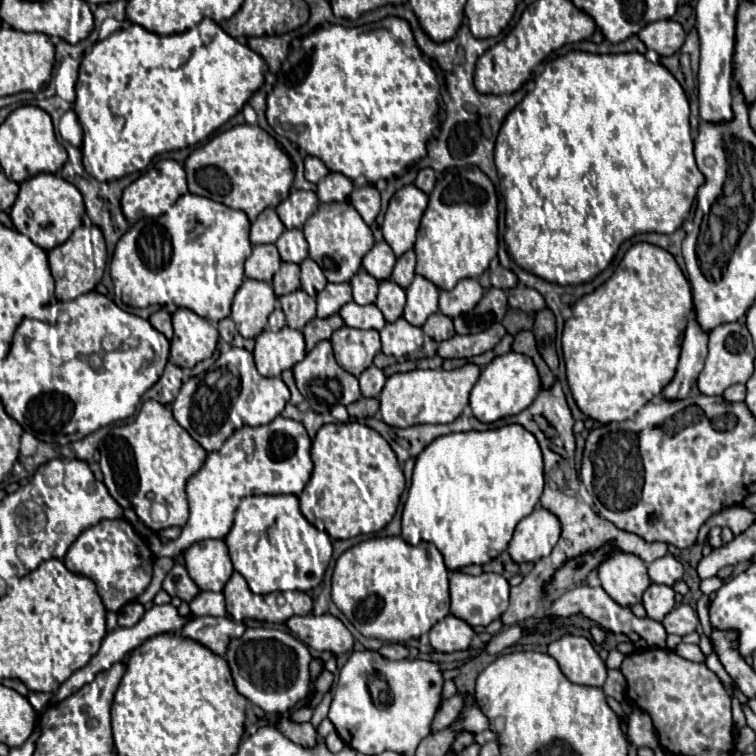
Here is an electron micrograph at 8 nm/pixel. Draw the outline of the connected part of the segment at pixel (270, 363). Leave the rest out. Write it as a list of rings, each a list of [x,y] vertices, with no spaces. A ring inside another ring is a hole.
[[[282,327],[280,331],[262,331],[256,337],[254,361],[264,377],[280,377],[284,369],[292,369],[306,357],[304,335],[298,329]]]

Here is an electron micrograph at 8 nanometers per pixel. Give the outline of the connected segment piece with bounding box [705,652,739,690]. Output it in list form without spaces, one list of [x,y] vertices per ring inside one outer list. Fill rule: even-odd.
[[[713,652],[712,656],[706,656],[705,664],[706,666],[713,671],[724,683],[733,685],[734,688],[738,690],[738,685],[733,679],[728,675],[716,654]]]

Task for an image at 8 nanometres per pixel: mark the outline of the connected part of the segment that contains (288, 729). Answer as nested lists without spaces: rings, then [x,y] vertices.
[[[278,719],[278,729],[290,739],[294,741],[296,745],[302,745],[302,747],[316,747],[318,743],[318,735],[314,731],[314,727],[310,723],[302,723],[302,725],[294,725],[286,719]]]

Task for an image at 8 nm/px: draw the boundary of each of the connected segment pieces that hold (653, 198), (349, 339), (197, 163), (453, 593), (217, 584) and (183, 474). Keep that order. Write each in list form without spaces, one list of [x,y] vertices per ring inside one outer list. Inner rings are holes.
[[[570,51],[562,57],[554,57],[546,61],[542,71],[534,77],[534,89],[508,113],[496,138],[494,159],[496,159],[496,169],[500,175],[500,191],[504,195],[506,205],[504,241],[508,245],[508,253],[512,255],[512,259],[520,267],[524,267],[524,271],[532,271],[534,275],[550,283],[558,283],[558,285],[586,283],[610,265],[622,241],[630,239],[632,235],[646,233],[646,231],[674,233],[682,225],[682,221],[688,217],[696,191],[704,183],[704,175],[700,173],[694,161],[694,139],[690,133],[688,117],[690,117],[688,99],[680,83],[674,79],[674,75],[664,65],[648,61],[638,51],[618,53],[618,55]]]
[[[346,325],[332,335],[330,343],[338,365],[356,377],[372,365],[374,355],[380,351],[378,331],[360,331]]]
[[[248,123],[222,131],[202,143],[188,155],[184,169],[190,193],[224,203],[232,209],[240,209],[250,221],[256,219],[256,215],[260,215],[266,207],[276,207],[284,201],[294,181],[292,161],[276,139],[258,125]]]
[[[454,571],[450,575],[450,613],[464,619],[468,625],[488,625],[490,621],[498,619],[504,609],[508,607],[508,581],[498,573],[482,573],[482,575],[464,575]]]
[[[222,539],[192,543],[192,547],[184,553],[184,565],[202,591],[222,591],[234,571],[228,547]]]
[[[148,399],[134,423],[114,427],[100,443],[100,469],[104,473],[104,485],[108,493],[120,503],[128,501],[136,515],[152,529],[184,527],[188,521],[186,503],[186,479],[192,477],[204,463],[206,451],[196,443],[180,423],[176,423],[168,405]],[[160,503],[168,509],[166,521],[152,521],[152,505]]]

